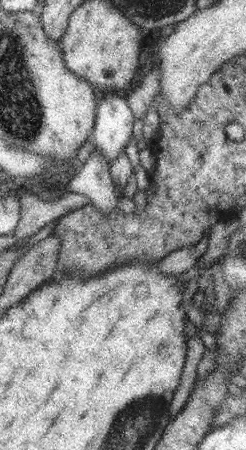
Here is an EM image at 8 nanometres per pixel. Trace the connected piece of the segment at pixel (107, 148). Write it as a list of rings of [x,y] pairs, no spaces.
[[[105,93],[97,107],[97,124],[92,142],[111,161],[116,159],[132,139],[134,113],[127,97],[118,93]]]

